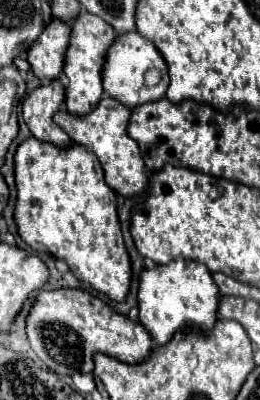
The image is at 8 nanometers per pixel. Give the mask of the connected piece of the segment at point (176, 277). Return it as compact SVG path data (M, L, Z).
M177 258L169 264L157 264L139 274L139 322L147 328L155 346L163 346L171 340L177 330L191 330L193 326L199 332L211 330L217 322L219 308L219 290L205 268L205 264Z

